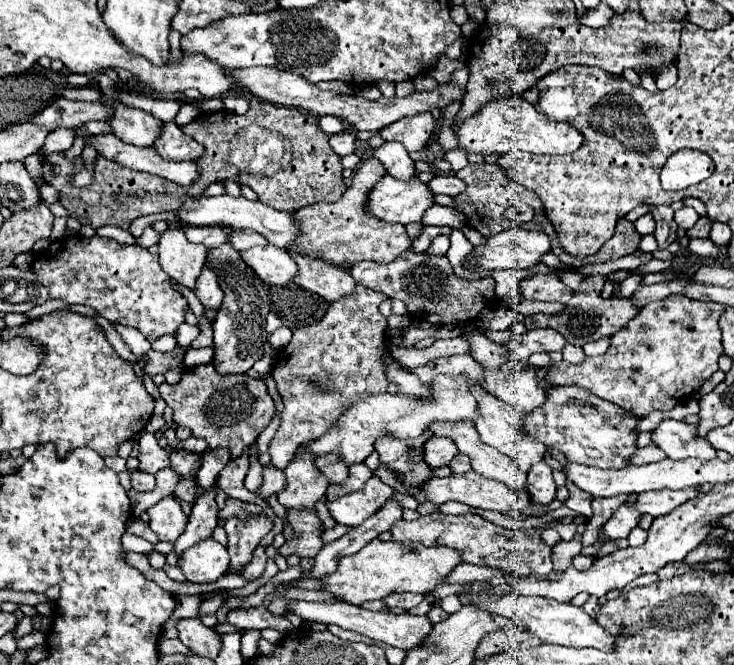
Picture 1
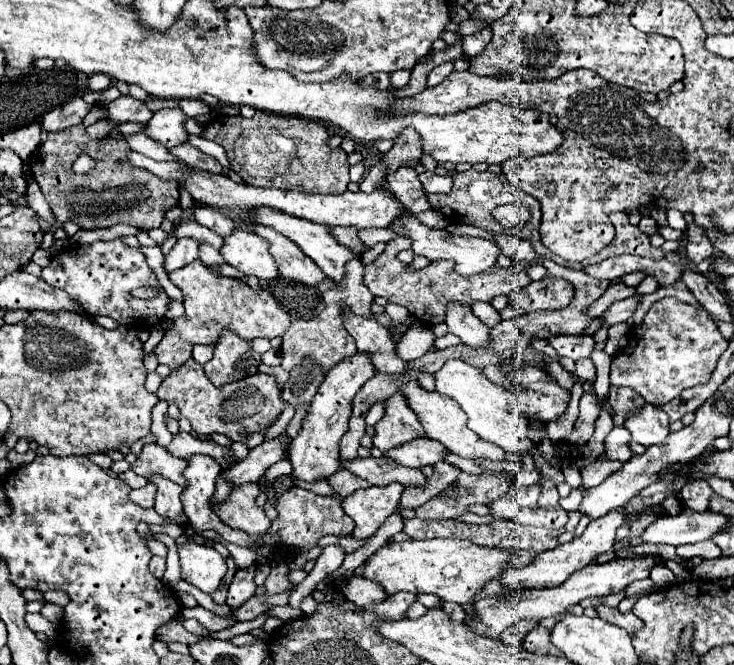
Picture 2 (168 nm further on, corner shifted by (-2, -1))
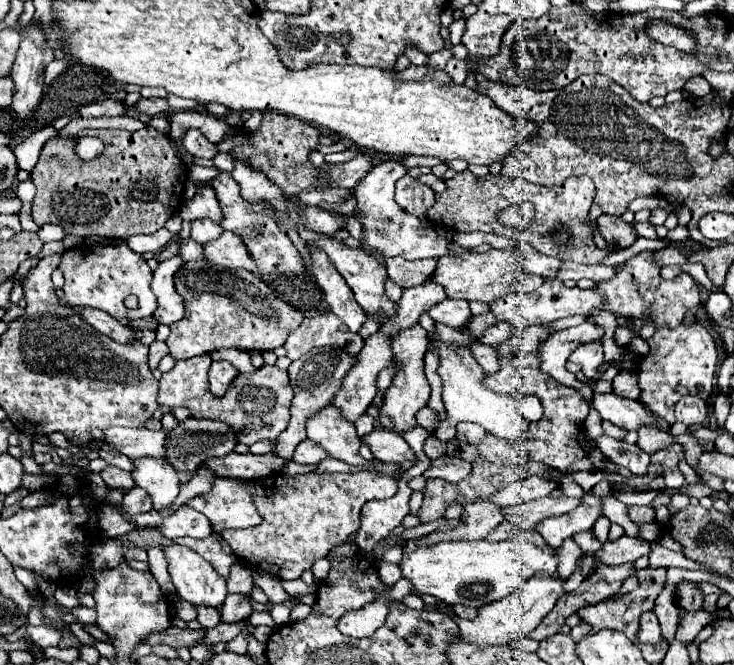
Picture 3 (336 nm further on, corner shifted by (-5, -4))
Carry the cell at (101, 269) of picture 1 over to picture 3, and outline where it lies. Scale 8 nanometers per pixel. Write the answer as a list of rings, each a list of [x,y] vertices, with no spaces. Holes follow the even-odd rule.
[[[94,244],[94,246],[78,246],[70,248],[62,256],[62,274],[64,274],[64,302],[68,306],[90,306],[108,312],[112,318],[136,320],[148,318],[156,312],[158,302],[150,288],[152,270],[148,268],[142,254],[130,250],[126,244]],[[128,294],[136,294],[140,304],[136,310],[128,310],[124,306],[124,298]]]

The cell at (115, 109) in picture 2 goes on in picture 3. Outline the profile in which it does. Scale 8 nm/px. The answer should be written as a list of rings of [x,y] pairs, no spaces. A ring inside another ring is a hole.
[[[140,98],[136,104],[134,104],[136,112],[138,114],[148,114],[148,116],[158,116],[158,114],[164,114],[164,112],[170,112],[170,106],[166,102],[166,98]]]

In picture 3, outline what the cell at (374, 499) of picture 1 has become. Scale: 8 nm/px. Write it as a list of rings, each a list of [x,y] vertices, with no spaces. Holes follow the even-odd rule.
[[[406,480],[398,482],[398,492],[392,498],[370,500],[362,506],[360,520],[362,526],[356,534],[356,544],[362,552],[372,552],[374,544],[386,538],[396,526],[400,526],[402,518],[408,514],[408,500],[412,490]]]

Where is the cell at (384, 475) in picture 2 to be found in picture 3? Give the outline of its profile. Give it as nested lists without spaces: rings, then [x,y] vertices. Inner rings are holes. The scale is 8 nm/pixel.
[[[326,406],[324,410],[320,410],[320,414],[316,414],[314,418],[308,420],[306,428],[308,428],[308,438],[314,440],[316,444],[320,444],[328,452],[330,458],[342,460],[348,466],[358,466],[358,468],[368,470],[368,472],[390,476],[396,482],[406,476],[406,470],[398,464],[384,464],[384,462],[378,462],[378,460],[364,460],[356,452],[354,424],[344,422],[344,418],[340,418],[340,414],[334,406]]]

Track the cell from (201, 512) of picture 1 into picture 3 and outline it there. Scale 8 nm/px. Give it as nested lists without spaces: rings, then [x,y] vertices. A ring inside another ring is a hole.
[[[322,346],[322,348],[312,348],[308,354],[304,354],[302,358],[294,360],[288,368],[288,376],[290,376],[290,386],[294,390],[294,400],[290,406],[290,424],[288,428],[278,436],[276,446],[272,450],[274,456],[282,458],[282,460],[292,460],[292,454],[296,450],[296,446],[306,440],[306,422],[308,418],[312,418],[314,414],[318,414],[322,408],[326,408],[332,400],[332,394],[336,394],[336,390],[342,384],[344,374],[352,368],[354,364],[354,356],[344,354],[336,348],[330,346]]]

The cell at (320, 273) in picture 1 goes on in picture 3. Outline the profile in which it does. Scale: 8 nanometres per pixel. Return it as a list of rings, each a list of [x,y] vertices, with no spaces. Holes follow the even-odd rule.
[[[220,170],[218,176],[212,178],[210,186],[214,188],[214,192],[220,200],[220,206],[222,206],[224,222],[220,226],[224,230],[236,232],[238,236],[244,236],[244,242],[246,242],[248,250],[252,252],[252,256],[256,258],[260,272],[264,272],[264,274],[300,274],[300,272],[304,272],[302,256],[296,250],[296,246],[292,244],[292,240],[288,238],[288,234],[282,232],[274,222],[268,222],[268,218],[254,216],[252,210],[248,210],[246,200],[240,196],[240,186],[236,186],[236,180],[228,172]]]

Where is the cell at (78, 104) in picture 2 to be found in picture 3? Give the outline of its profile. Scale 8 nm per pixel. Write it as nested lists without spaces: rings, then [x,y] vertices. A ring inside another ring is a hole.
[[[108,98],[108,100],[100,100],[100,102],[92,102],[92,104],[86,104],[78,110],[80,118],[98,118],[98,116],[120,116],[124,114],[126,108],[120,100],[114,100],[114,98]]]

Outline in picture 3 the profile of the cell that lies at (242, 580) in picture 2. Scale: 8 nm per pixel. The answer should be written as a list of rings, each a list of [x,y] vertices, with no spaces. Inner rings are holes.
[[[228,594],[222,604],[222,622],[236,622],[252,614],[252,600],[248,594]]]

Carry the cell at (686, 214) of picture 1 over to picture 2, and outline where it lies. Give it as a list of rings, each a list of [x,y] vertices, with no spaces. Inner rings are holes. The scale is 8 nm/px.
[[[669,209],[667,211],[667,223],[669,223],[669,227],[679,229],[679,231],[685,231],[687,229],[687,223],[683,219],[683,213],[677,211],[677,209]]]

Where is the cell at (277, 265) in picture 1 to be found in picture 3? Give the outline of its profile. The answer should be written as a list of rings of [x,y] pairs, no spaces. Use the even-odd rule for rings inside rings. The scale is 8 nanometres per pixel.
[[[224,232],[216,242],[204,246],[204,256],[208,262],[214,262],[224,268],[244,268],[258,274],[258,266],[238,234]]]

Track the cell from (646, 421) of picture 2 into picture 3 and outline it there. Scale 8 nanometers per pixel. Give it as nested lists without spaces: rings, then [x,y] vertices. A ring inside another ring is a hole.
[[[594,394],[594,408],[600,412],[600,416],[608,422],[612,422],[618,428],[624,430],[638,430],[644,424],[652,424],[656,430],[668,430],[668,422],[648,410],[640,400],[630,400],[610,394]]]

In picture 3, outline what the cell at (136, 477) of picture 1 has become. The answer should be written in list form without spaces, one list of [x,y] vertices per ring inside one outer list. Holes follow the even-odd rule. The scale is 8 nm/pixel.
[[[108,466],[106,470],[102,470],[102,472],[100,472],[100,476],[102,476],[102,480],[106,482],[106,486],[108,486],[108,488],[122,488],[122,490],[130,490],[130,488],[134,488],[134,486],[136,486],[136,482],[134,482],[132,474],[130,474],[130,472],[126,472],[126,470],[120,470],[120,468],[116,468],[116,466]]]

